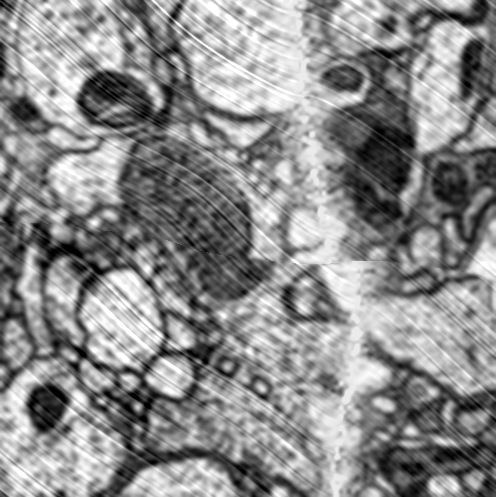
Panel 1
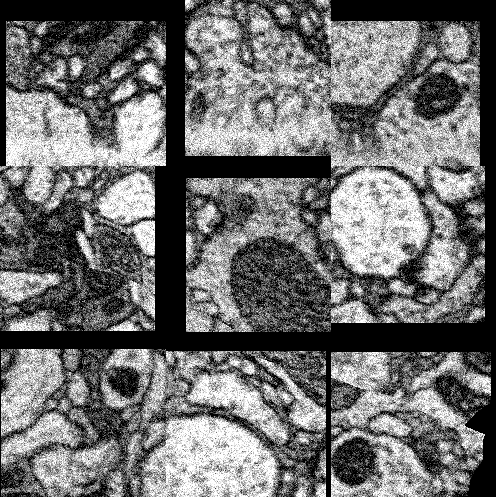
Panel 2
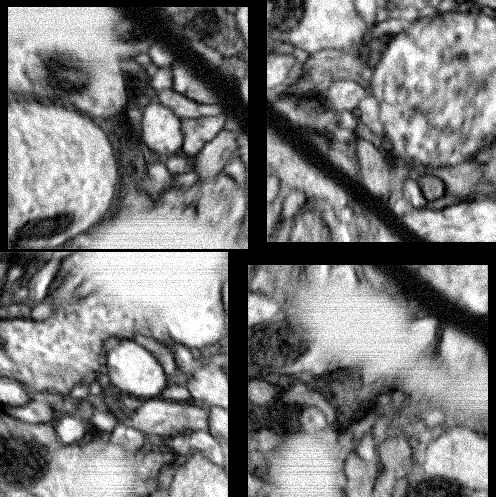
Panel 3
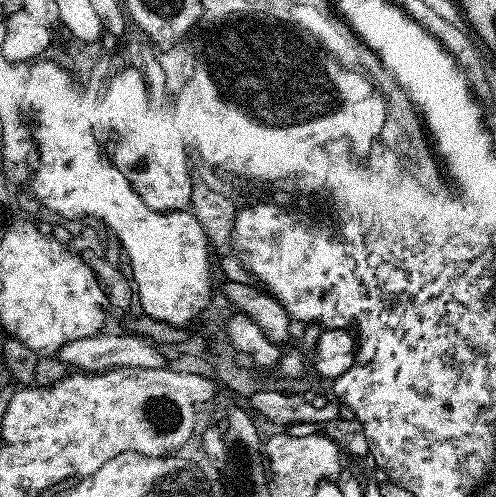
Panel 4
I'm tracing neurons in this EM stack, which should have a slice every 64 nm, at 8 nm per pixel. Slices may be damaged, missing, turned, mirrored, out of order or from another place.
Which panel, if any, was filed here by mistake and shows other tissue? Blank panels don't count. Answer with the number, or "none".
4

